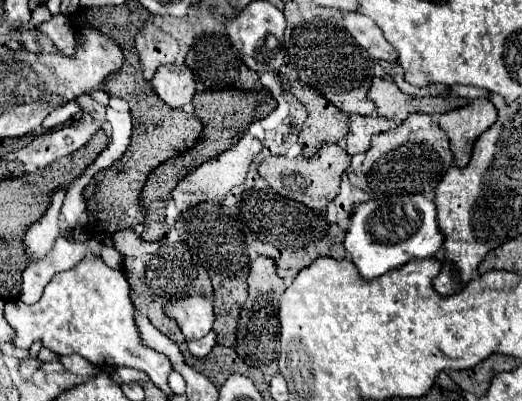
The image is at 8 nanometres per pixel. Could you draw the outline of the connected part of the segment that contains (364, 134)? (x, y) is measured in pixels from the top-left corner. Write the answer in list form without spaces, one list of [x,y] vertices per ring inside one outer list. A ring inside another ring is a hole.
[[[351,115],[351,129],[347,133],[347,153],[365,153],[371,147],[371,137],[389,129],[389,119],[371,115]]]

